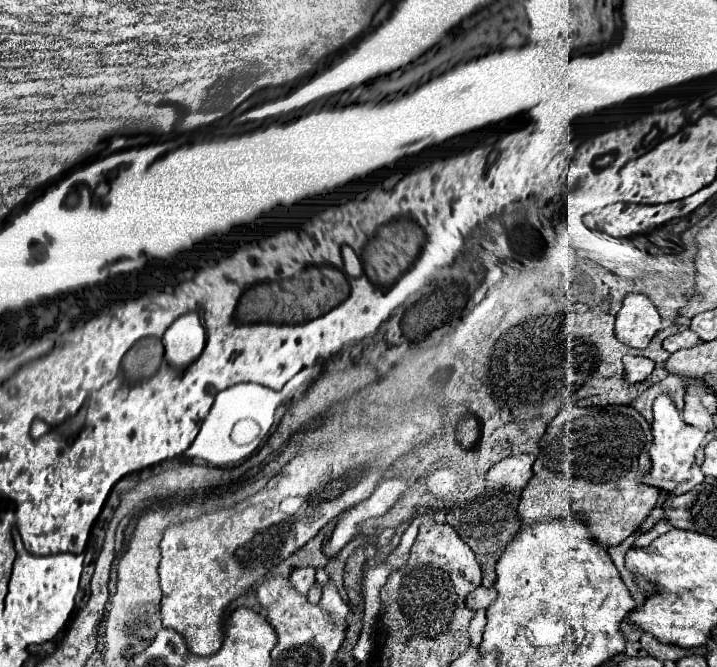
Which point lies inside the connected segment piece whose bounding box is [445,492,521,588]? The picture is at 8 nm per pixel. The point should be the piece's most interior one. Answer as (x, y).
(490, 522)

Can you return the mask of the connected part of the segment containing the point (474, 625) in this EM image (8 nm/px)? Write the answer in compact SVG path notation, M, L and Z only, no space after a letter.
M480 609L476 612L469 626L469 640L471 646L478 647L481 643L483 631L487 623L486 610Z

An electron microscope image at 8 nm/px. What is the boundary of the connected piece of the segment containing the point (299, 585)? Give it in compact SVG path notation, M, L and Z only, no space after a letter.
M305 566L305 568L297 568L293 574L291 574L291 582L293 586L301 592L301 594L307 594L311 584L315 582L315 568L311 566Z

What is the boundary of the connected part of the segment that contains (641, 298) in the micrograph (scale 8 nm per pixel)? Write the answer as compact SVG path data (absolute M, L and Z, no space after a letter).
M627 294L617 312L615 336L631 348L647 348L649 340L661 330L663 322L657 306L645 294Z

